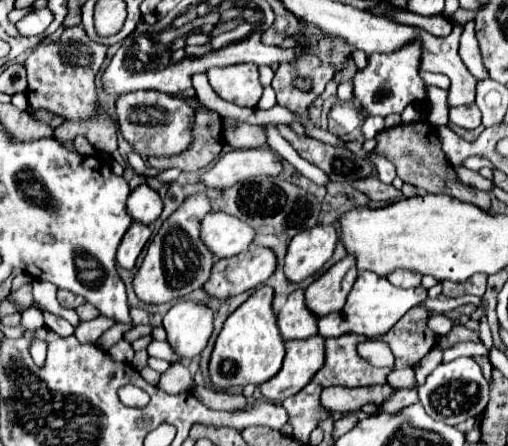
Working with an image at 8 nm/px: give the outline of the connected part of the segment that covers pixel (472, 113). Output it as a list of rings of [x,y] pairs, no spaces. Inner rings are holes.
[[[475,103],[451,107],[449,109],[449,123],[455,123],[455,125],[465,127],[465,129],[475,129],[481,125],[481,111]]]

